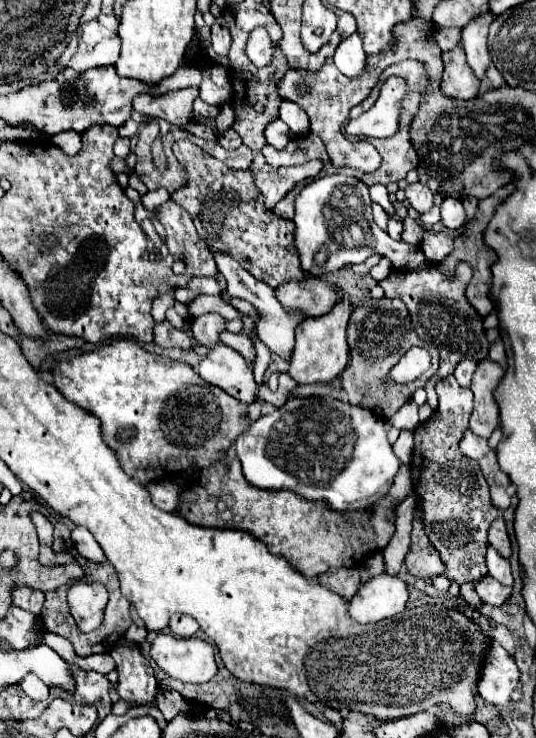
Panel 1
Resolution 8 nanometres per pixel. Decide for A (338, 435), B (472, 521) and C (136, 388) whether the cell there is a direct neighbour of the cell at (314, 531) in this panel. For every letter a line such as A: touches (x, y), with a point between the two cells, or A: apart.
A: touches (291, 490)
B: touches (410, 478)
C: touches (215, 462)

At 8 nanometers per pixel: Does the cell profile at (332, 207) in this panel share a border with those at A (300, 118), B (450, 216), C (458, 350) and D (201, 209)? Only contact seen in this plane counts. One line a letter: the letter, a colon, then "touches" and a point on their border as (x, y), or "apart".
A: apart
B: apart
C: touches (413, 270)
D: touches (295, 248)

